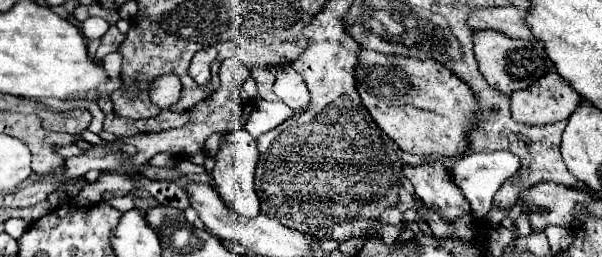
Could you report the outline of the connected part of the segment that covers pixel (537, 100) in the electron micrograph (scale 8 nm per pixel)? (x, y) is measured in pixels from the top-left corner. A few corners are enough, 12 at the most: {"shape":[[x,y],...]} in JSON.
{"shape":[[559,74],[511,94],[529,126],[567,120],[579,94]]}

